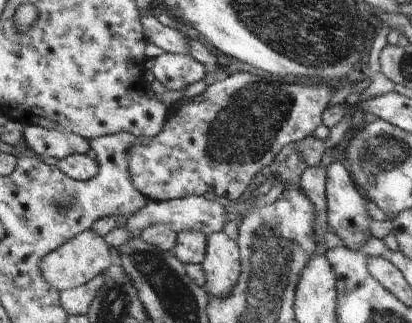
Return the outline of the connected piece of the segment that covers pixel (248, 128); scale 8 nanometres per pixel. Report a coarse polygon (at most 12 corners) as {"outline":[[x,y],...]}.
{"outline":[[232,73],[128,149],[150,201],[242,199],[334,89]]}

